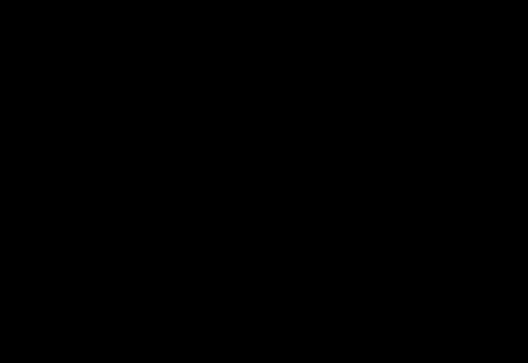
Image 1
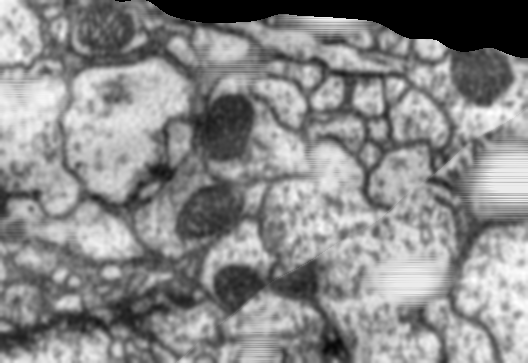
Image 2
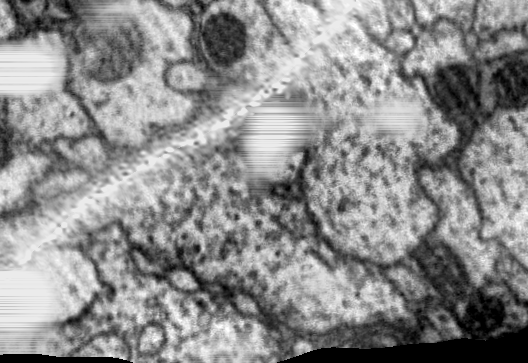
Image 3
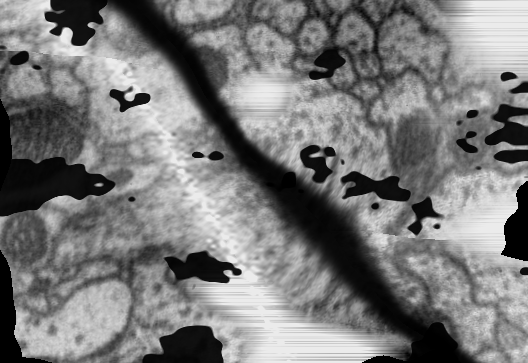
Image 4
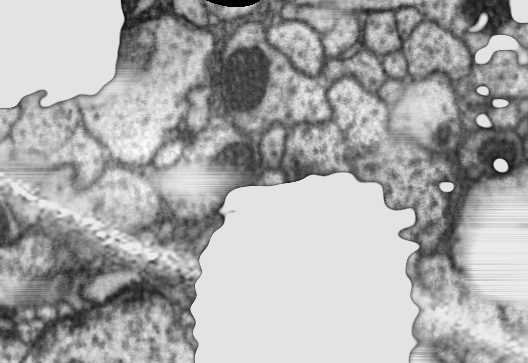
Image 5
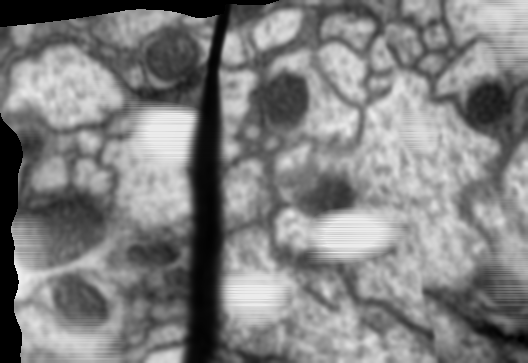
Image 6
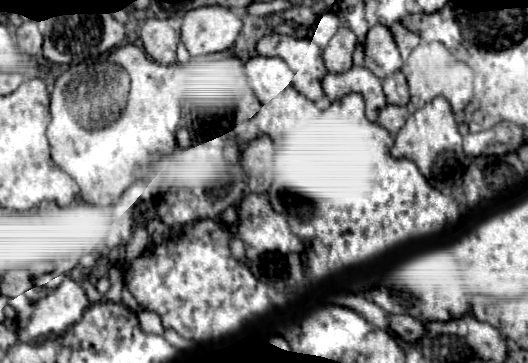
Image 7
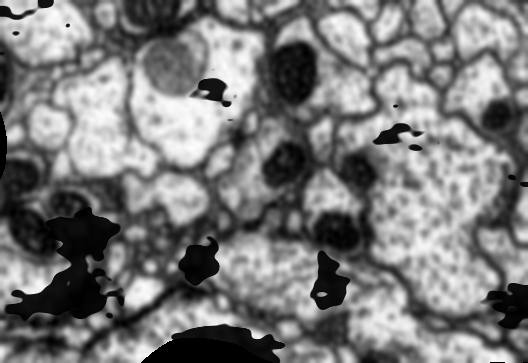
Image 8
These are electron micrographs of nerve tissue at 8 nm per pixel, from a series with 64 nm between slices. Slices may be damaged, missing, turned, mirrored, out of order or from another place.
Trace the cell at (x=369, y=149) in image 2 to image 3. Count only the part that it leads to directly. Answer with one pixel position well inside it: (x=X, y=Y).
(x=401, y=41)

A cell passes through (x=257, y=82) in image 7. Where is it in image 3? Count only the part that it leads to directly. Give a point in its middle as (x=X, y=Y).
(x=295, y=20)

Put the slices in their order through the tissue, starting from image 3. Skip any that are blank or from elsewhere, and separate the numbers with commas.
3, 4, 6, 7, 8, 5, 2

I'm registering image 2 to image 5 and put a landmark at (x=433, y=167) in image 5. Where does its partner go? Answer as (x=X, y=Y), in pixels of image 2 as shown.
(x=445, y=203)

